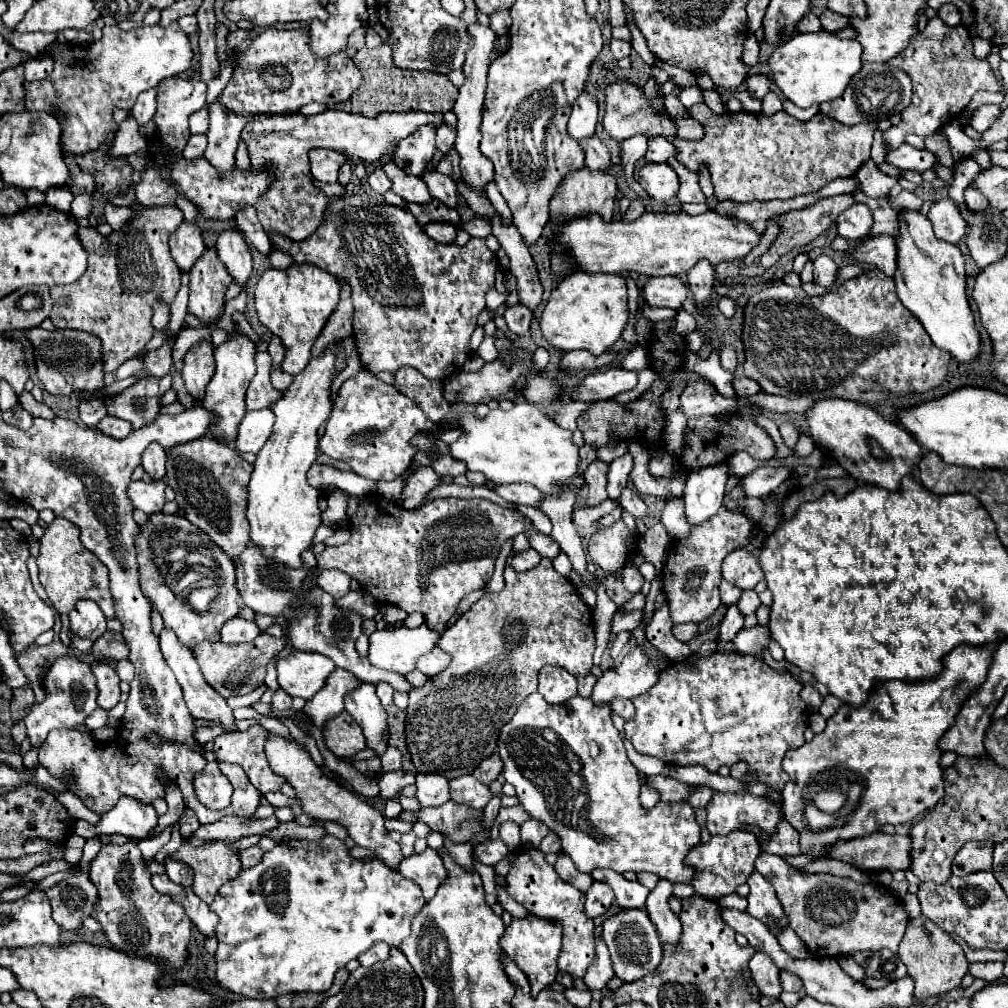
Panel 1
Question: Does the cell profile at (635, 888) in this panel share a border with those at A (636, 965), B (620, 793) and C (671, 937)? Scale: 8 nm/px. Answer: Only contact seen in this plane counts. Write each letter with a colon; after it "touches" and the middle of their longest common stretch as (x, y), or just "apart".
A: touches (632, 907)
B: touches (607, 868)
C: touches (646, 899)

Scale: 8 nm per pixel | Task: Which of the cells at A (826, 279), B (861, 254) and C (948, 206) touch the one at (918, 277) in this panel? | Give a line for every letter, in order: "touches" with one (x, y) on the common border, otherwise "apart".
A: apart
B: touches (896, 258)
C: touches (936, 235)

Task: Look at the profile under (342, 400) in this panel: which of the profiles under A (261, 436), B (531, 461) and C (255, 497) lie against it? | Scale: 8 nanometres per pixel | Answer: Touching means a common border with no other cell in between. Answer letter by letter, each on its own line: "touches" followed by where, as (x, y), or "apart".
A: apart
B: touches (459, 436)
C: touches (330, 411)

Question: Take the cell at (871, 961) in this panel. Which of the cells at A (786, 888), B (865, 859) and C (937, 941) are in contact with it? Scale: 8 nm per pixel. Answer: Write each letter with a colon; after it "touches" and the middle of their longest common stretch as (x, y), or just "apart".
A: touches (875, 951)
B: apart
C: touches (902, 962)

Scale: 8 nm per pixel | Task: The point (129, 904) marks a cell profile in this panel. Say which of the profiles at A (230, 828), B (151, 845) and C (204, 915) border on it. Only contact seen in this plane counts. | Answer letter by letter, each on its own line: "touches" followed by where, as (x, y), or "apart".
A: apart
B: touches (140, 850)
C: touches (172, 900)

